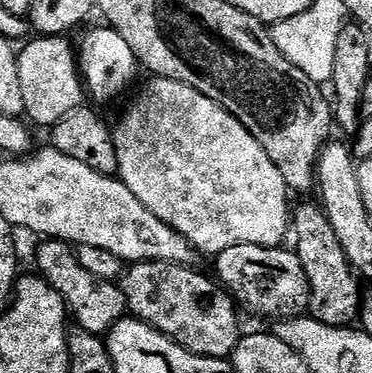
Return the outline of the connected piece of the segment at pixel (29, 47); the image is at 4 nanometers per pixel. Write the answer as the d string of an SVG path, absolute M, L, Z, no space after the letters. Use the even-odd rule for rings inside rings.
M37 36L34 42L26 41L17 55L20 87L23 88L24 117L34 127L52 128L63 116L79 109L86 101L87 91L79 69L75 46L68 37L46 38ZM30 118L30 119L29 119ZM33 122L34 123L33 123Z

